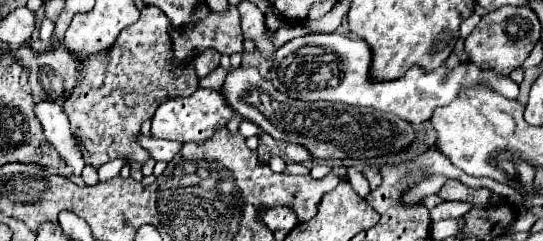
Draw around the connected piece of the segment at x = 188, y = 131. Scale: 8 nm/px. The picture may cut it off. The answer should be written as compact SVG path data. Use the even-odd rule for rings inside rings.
M199 87L189 97L175 97L175 99L163 101L157 107L155 115L153 115L151 131L153 131L153 137L159 137L159 139L175 139L175 141L195 141L195 143L201 143L201 141L209 139L215 131L227 127L227 123L233 117L239 117L239 113L227 103L227 99L223 97L223 91Z

